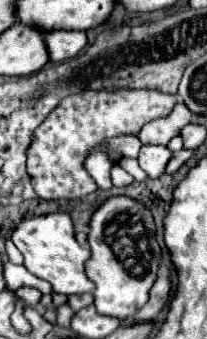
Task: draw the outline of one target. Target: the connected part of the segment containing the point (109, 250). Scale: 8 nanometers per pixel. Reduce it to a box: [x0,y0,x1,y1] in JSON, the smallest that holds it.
[87,197,161,319]

